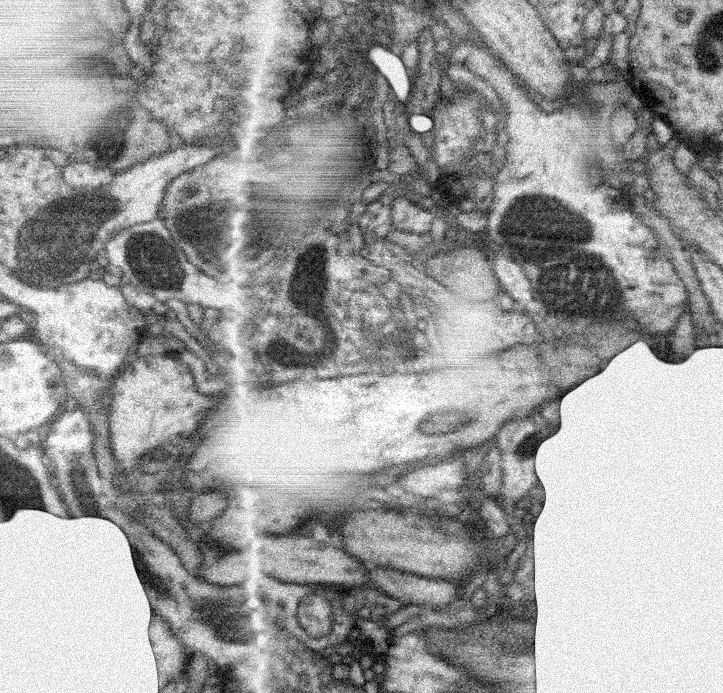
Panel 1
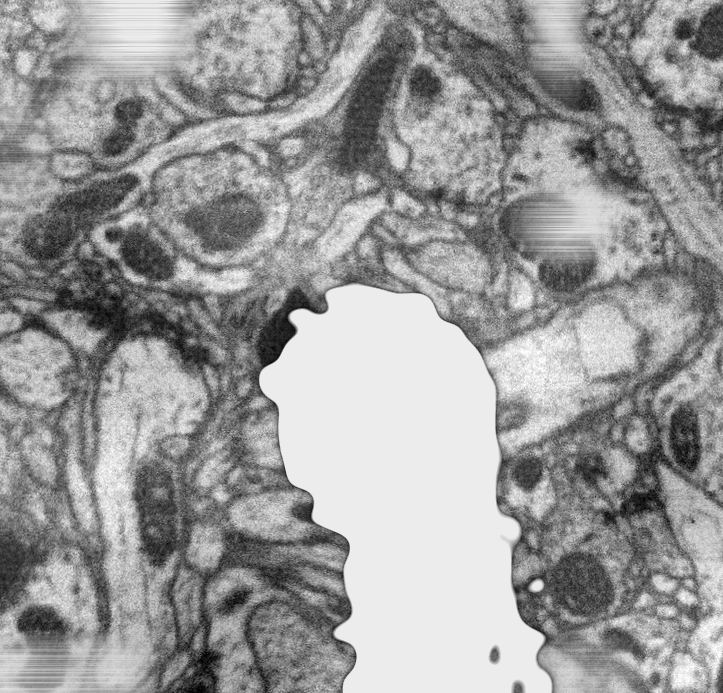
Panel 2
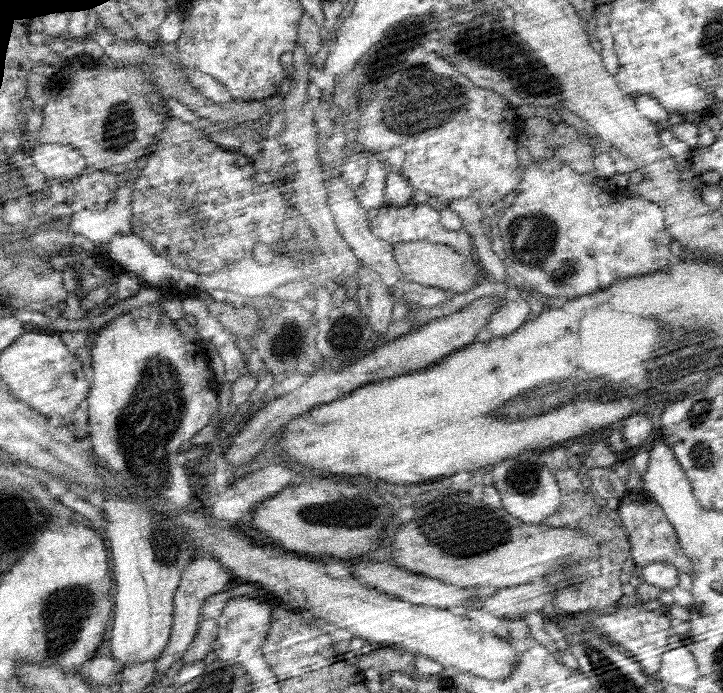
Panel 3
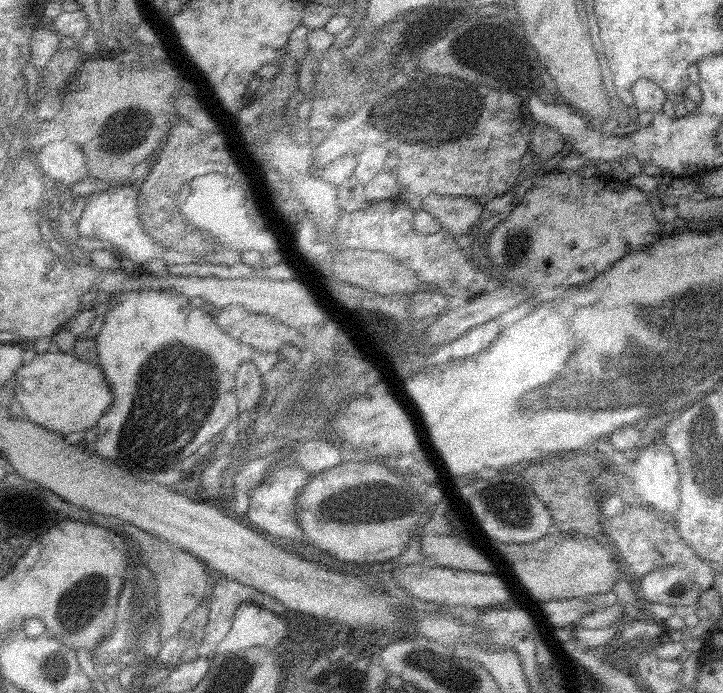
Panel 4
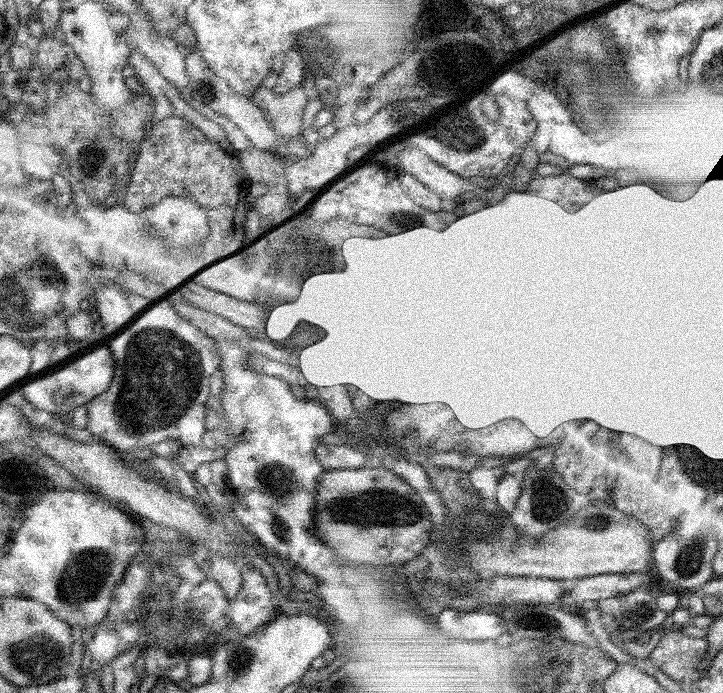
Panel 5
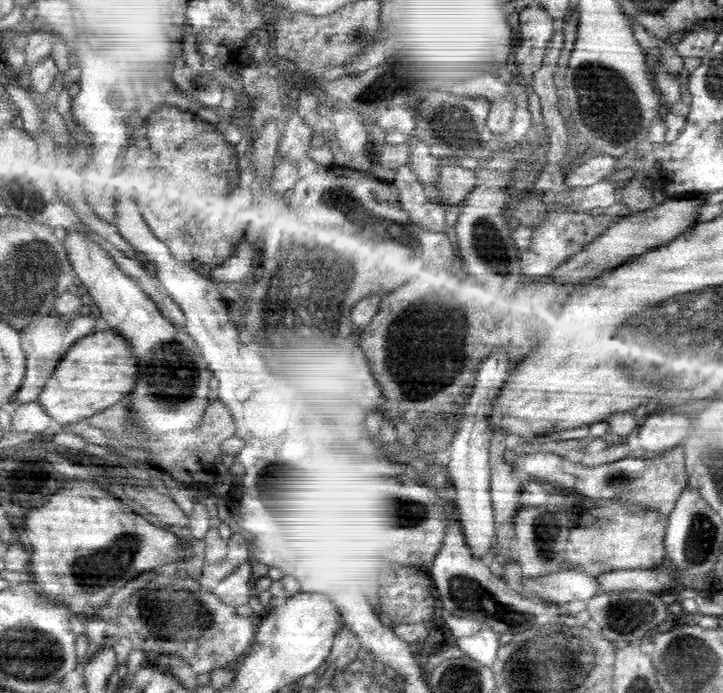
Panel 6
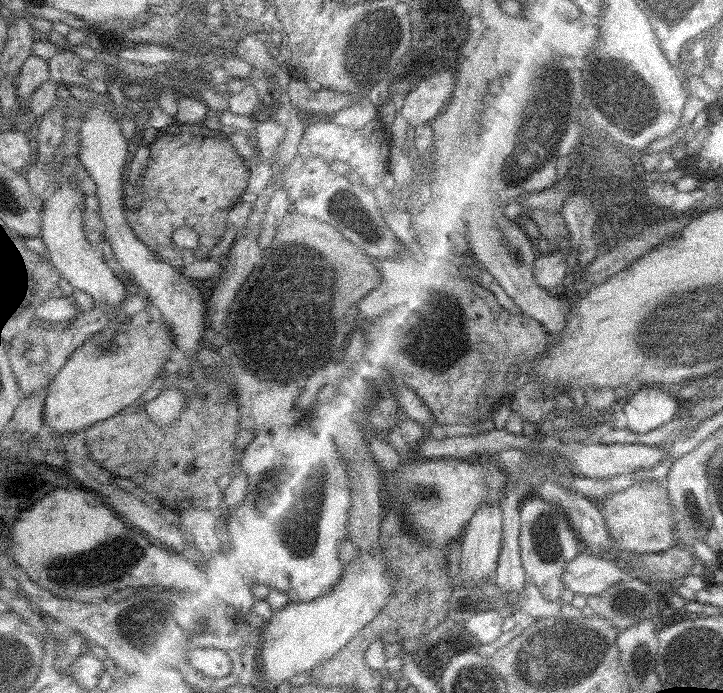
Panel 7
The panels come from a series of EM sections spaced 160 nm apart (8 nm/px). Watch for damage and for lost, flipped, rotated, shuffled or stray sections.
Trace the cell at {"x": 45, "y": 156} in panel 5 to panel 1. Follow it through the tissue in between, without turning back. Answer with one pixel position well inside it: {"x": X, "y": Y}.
{"x": 83, "y": 175}

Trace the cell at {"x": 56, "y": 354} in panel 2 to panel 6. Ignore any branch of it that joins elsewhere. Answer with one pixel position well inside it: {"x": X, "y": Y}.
{"x": 101, "y": 371}

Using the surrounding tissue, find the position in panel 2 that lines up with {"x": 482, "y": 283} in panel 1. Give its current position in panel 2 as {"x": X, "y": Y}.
{"x": 489, "y": 275}

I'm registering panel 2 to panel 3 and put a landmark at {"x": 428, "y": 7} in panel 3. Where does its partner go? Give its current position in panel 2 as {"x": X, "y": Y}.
{"x": 427, "y": 12}

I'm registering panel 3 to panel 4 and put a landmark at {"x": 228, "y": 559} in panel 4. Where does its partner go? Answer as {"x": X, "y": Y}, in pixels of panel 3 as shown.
{"x": 220, "y": 556}

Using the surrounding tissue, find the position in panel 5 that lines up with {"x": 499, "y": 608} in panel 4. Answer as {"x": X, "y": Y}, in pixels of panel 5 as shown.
{"x": 482, "y": 615}

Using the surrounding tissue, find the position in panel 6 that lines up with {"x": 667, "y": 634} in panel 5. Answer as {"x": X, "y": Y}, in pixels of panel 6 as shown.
{"x": 669, "y": 634}

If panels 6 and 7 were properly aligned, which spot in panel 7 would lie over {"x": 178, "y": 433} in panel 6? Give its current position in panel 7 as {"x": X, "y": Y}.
{"x": 169, "y": 444}

